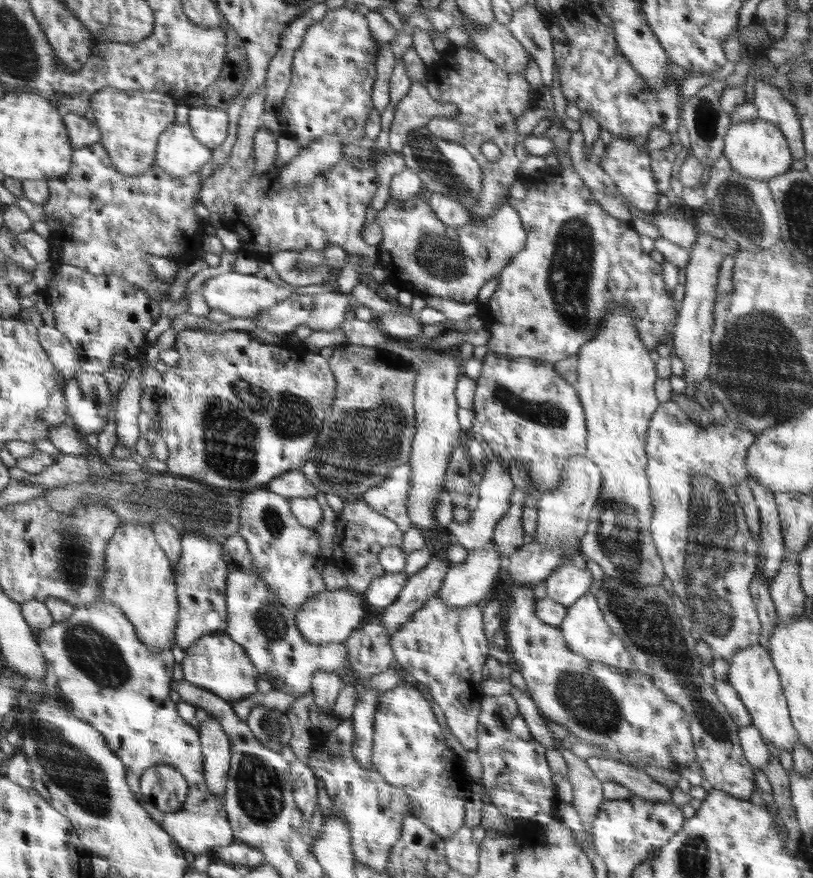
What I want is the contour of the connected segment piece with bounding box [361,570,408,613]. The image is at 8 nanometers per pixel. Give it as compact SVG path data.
M385 572L384 576L375 579L369 584L369 587L361 594L366 604L373 607L374 612L382 613L383 610L390 606L399 592L406 584L406 575L403 572Z

